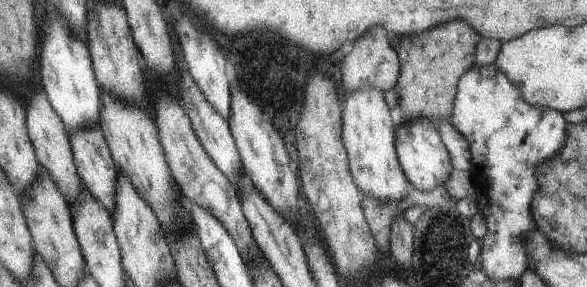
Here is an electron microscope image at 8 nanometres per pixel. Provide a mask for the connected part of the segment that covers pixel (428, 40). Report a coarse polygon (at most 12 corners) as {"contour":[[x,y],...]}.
{"contour":[[479,35],[395,37],[400,122],[449,120]]}

